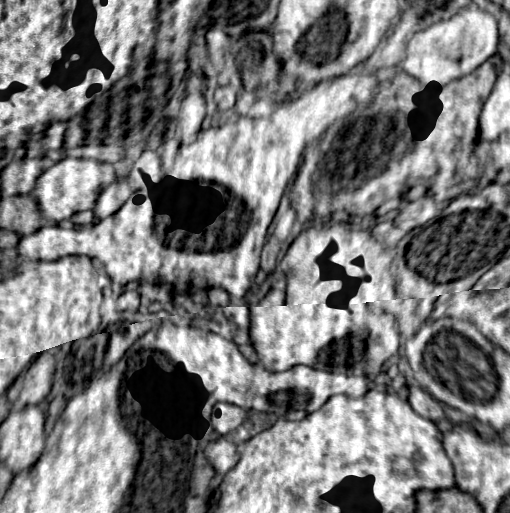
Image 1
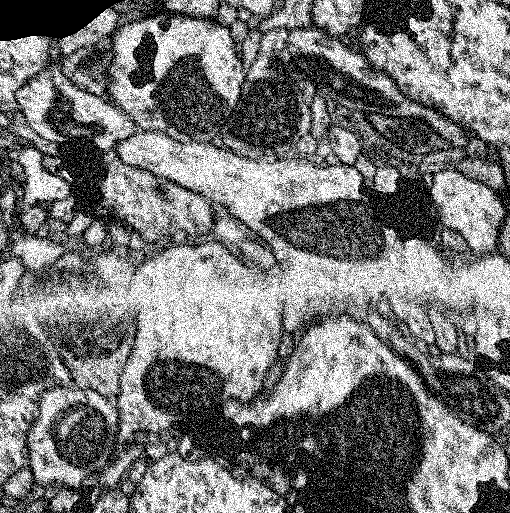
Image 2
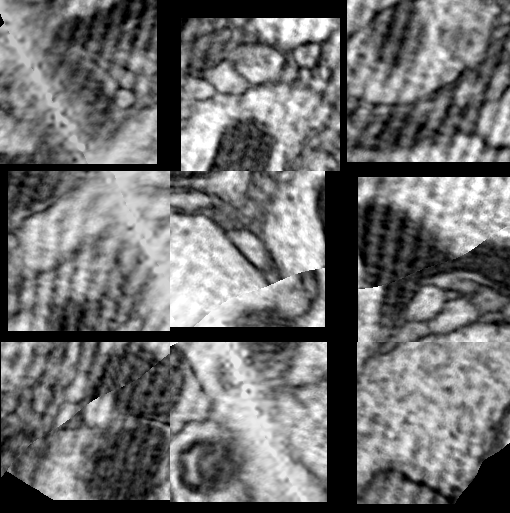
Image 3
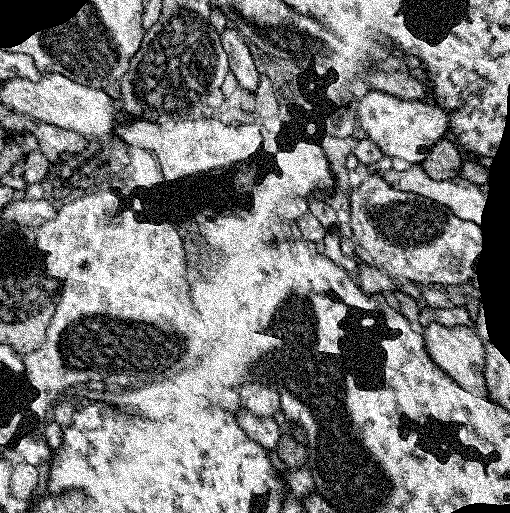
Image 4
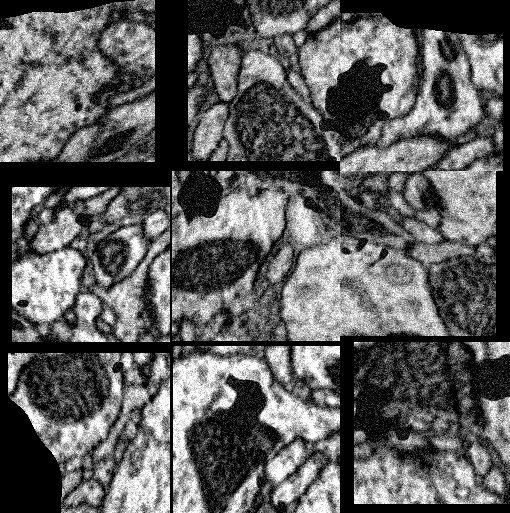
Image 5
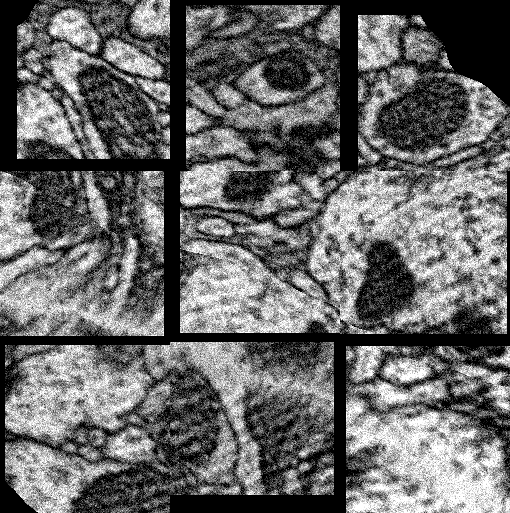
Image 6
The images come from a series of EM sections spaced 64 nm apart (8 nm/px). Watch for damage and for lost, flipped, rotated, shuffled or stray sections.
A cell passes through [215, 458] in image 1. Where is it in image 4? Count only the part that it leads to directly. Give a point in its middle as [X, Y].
[266, 432]

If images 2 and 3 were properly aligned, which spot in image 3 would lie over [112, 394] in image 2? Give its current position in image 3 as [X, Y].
[206, 411]

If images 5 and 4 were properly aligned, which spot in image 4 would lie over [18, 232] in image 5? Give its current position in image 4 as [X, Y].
[432, 75]

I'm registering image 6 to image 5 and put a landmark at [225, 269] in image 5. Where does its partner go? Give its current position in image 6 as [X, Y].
[252, 194]

